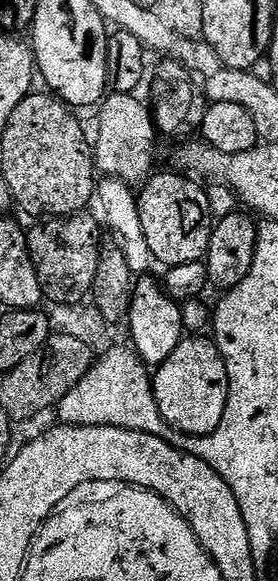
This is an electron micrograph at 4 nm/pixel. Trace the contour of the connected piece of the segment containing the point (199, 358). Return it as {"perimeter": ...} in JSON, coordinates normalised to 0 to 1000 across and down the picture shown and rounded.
{"perimeter":[[[691,578],[647,587],[626,609],[558,635],[547,670],[583,719],[619,737],[673,750],[752,750],[784,738],[820,690],[820,645],[813,623],[784,602],[773,583]]]}

